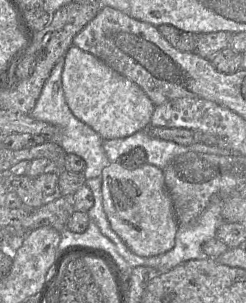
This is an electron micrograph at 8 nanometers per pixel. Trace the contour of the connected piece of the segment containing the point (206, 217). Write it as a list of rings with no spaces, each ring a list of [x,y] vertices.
[[[96,177],[86,180],[86,185],[91,189],[94,197],[94,205],[87,212],[89,219],[96,223],[100,231],[108,237],[116,247],[118,255],[122,258],[122,264],[113,258],[118,264],[119,268],[127,275],[130,270],[138,266],[147,266],[156,269],[159,273],[167,272],[173,268],[187,262],[190,260],[200,259],[205,257],[203,254],[202,246],[203,244],[216,237],[216,233],[219,227],[224,222],[222,217],[222,206],[226,197],[214,196],[209,202],[208,206],[202,212],[200,217],[193,225],[182,225],[179,226],[176,237],[175,244],[173,248],[164,254],[160,254],[152,257],[141,257],[129,250],[125,243],[119,238],[119,236],[113,231],[107,216],[103,209],[103,198],[102,198],[102,178]]]

